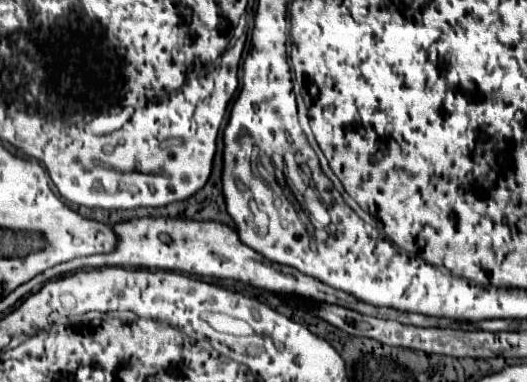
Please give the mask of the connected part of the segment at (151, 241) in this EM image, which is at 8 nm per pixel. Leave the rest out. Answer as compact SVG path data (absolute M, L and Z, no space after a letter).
M145 217L145 219L131 219L125 223L117 223L113 227L119 233L119 245L113 253L109 255L93 255L93 257L81 257L73 259L69 263L61 263L53 267L47 273L39 275L39 285L45 283L47 279L55 279L63 273L77 271L83 267L145 267L145 269L167 269L167 271L179 271L179 273L189 273L189 275L201 275L201 277L219 277L219 279L233 279L233 281L243 281L251 283L261 289L269 289L273 293L297 293L311 297L315 301L325 301L325 303L335 303L349 307L357 313L363 315L373 315L381 319L393 319L401 321L407 325L415 327L449 327L449 329L461 329L461 331L481 331L489 327L489 323L469 323L469 321L451 321L451 319L439 319L439 317L427 317L419 313L403 313L397 309L389 307L373 307L363 301L357 301L353 295L331 289L323 285L321 281L301 275L293 267L277 265L267 261L263 255L247 247L245 243L239 241L237 231L217 223L217 221L185 221L185 219L171 219L171 217Z

